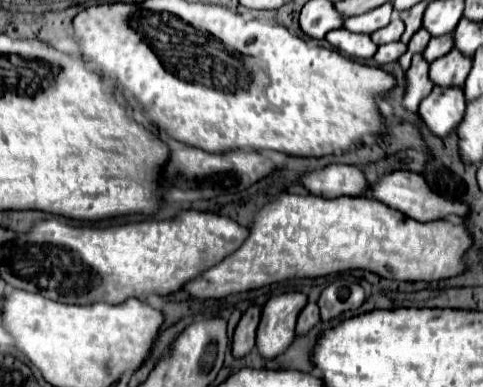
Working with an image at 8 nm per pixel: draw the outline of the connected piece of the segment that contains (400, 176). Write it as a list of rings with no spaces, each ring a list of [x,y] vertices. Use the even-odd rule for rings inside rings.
[[[392,171],[370,183],[368,191],[364,193],[366,197],[372,197],[376,201],[382,201],[384,205],[404,213],[406,217],[412,217],[416,221],[434,221],[436,217],[446,217],[446,215],[460,215],[464,217],[464,205],[458,201],[444,201],[444,197],[436,197],[432,189],[428,189],[424,177],[412,171]]]

